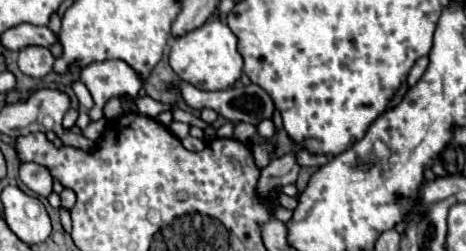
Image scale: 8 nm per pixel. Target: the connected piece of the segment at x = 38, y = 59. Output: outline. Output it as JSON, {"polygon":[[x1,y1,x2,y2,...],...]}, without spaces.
{"polygon":[[24,47,18,55,18,67,30,77,44,77,52,71,54,55,46,47]]}

